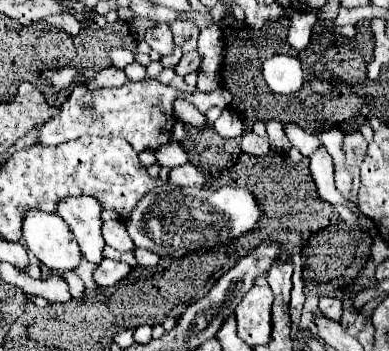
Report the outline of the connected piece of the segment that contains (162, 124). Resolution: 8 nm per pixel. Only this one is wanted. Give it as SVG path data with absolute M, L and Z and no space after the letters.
M61 67L39 71L47 85L55 89L69 89L65 103L59 109L57 117L51 117L39 129L39 143L43 145L61 145L65 141L73 141L85 135L91 137L121 137L125 139L137 153L149 149L157 151L171 139L173 123L177 121L173 115L173 99L177 97L177 89L159 83L157 79L143 79L135 83L125 83L117 89L89 89L89 79L83 79L85 73L79 67Z

